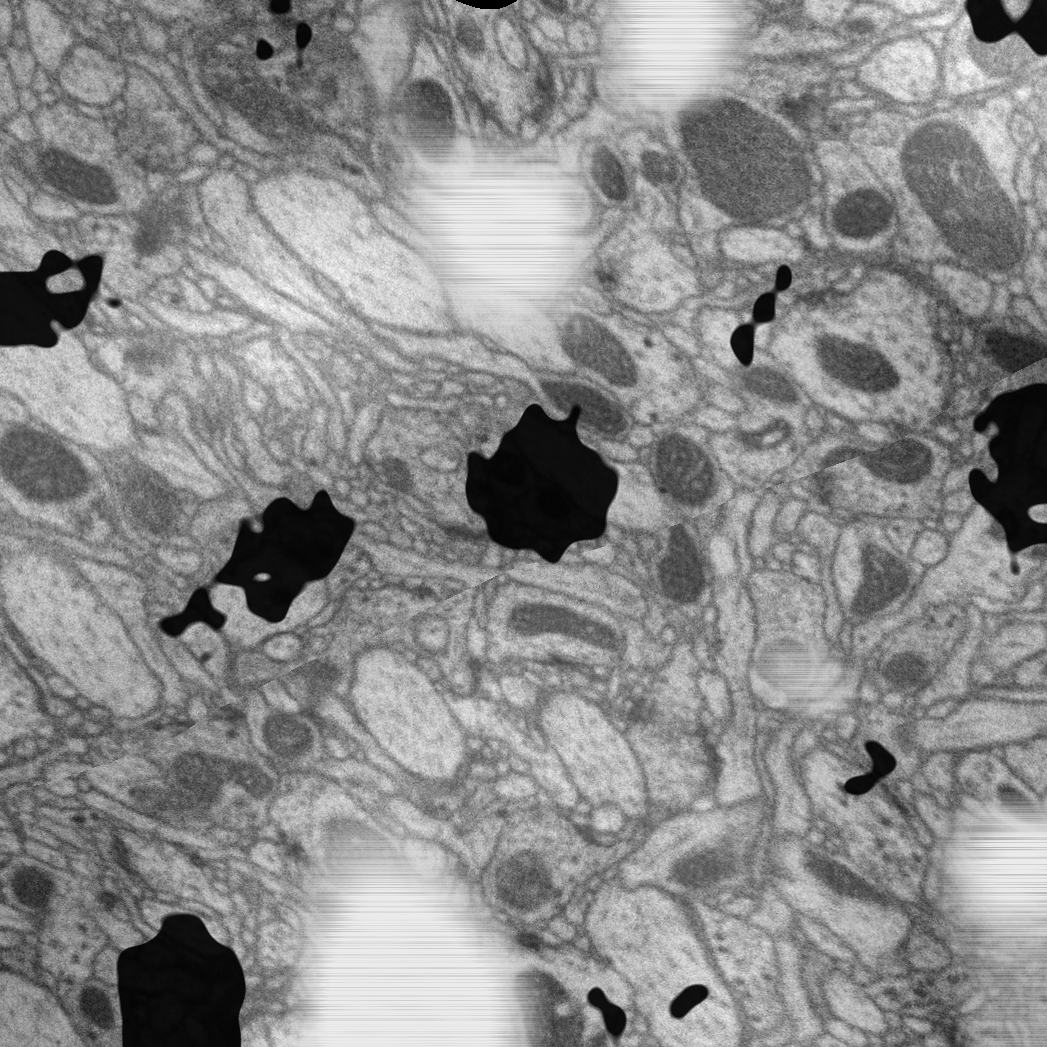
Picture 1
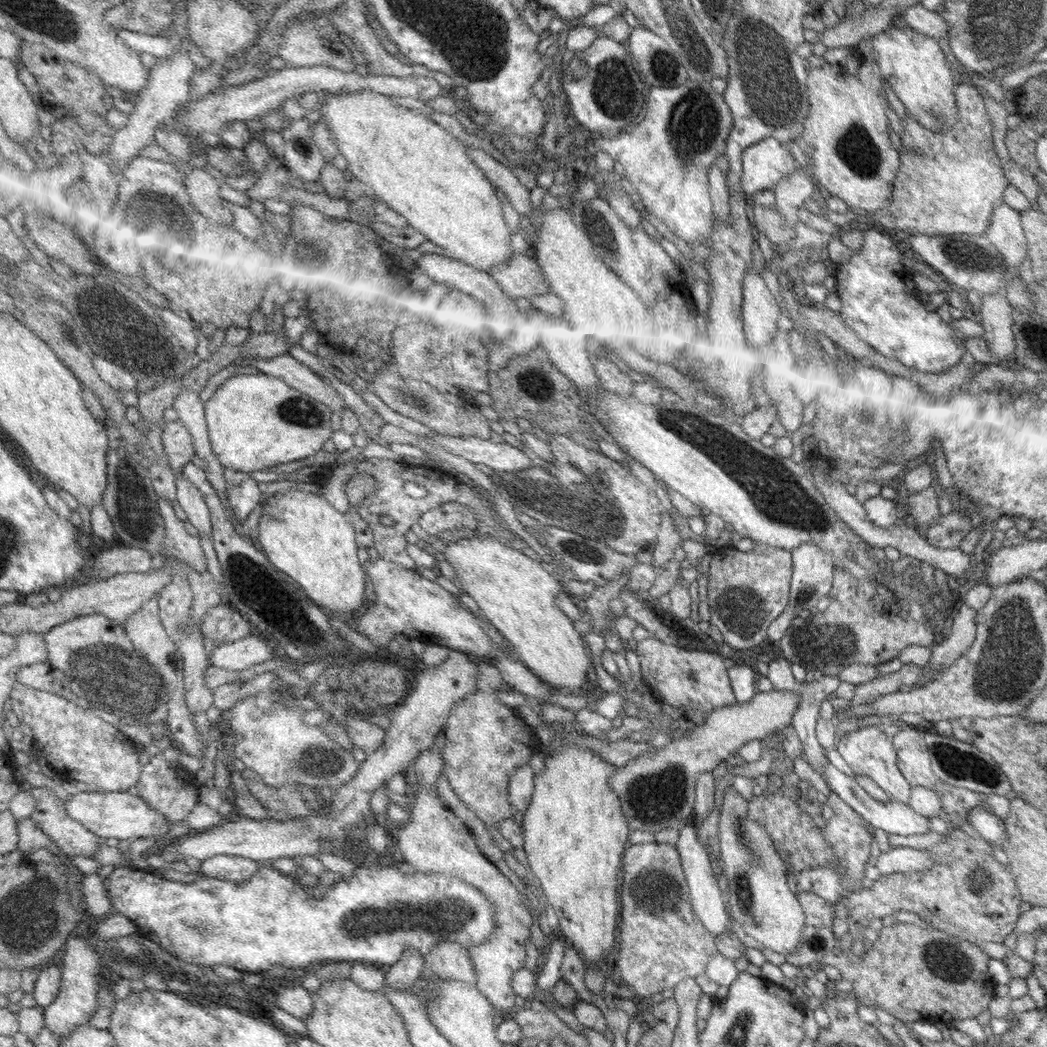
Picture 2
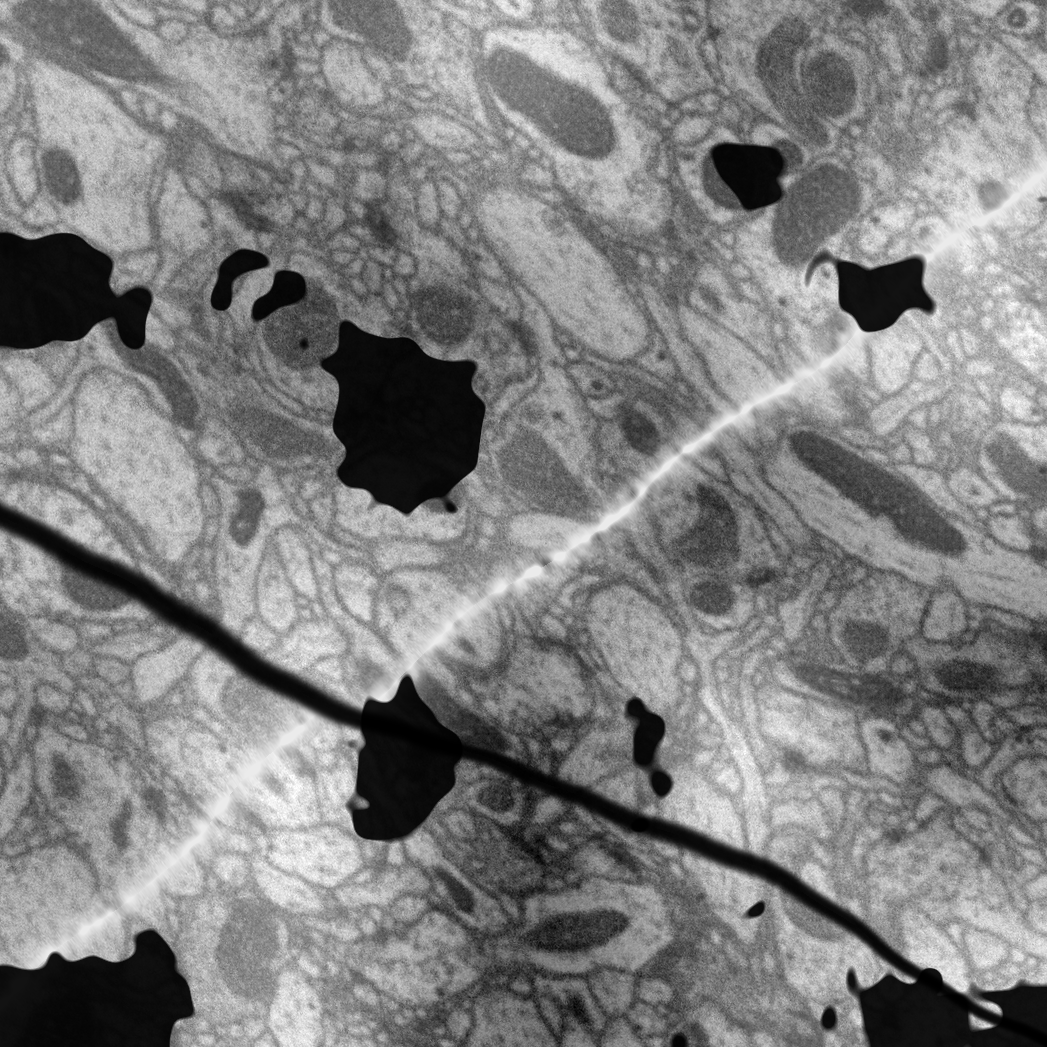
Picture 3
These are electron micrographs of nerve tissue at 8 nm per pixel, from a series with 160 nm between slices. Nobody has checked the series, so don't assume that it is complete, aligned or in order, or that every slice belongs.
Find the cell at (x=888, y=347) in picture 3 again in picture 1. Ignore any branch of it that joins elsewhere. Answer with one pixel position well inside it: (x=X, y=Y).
(x=720, y=333)

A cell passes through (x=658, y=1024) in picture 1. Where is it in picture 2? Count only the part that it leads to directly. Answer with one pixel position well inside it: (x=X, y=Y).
(x=577, y=840)

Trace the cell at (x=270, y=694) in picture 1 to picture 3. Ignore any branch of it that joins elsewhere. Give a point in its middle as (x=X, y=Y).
(x=297, y=558)

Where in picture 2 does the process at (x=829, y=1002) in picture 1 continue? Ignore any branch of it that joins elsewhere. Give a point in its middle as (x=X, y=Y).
(x=705, y=897)

